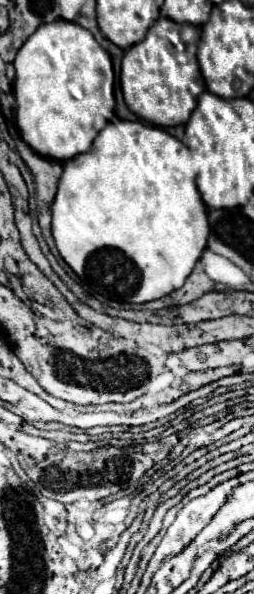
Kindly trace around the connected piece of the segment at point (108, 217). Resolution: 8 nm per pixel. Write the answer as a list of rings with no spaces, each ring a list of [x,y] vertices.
[[[117,116],[107,123],[105,129],[99,131],[99,135],[93,141],[93,147],[87,153],[75,155],[73,159],[65,161],[63,175],[59,179],[59,189],[57,189],[57,195],[51,205],[51,211],[52,236],[57,245],[57,251],[61,253],[65,263],[79,275],[79,279],[85,285],[95,287],[95,291],[91,291],[91,293],[97,293],[97,295],[103,295],[107,299],[121,301],[121,303],[145,303],[145,301],[161,299],[161,297],[169,295],[171,291],[179,289],[185,283],[185,279],[189,277],[189,273],[193,271],[203,249],[207,247],[207,239],[211,231],[209,221],[207,221],[207,207],[195,185],[195,173],[193,173],[189,149],[179,139],[175,139],[173,135],[169,135],[167,131],[163,131],[159,127],[145,125],[141,121],[122,120]]]

